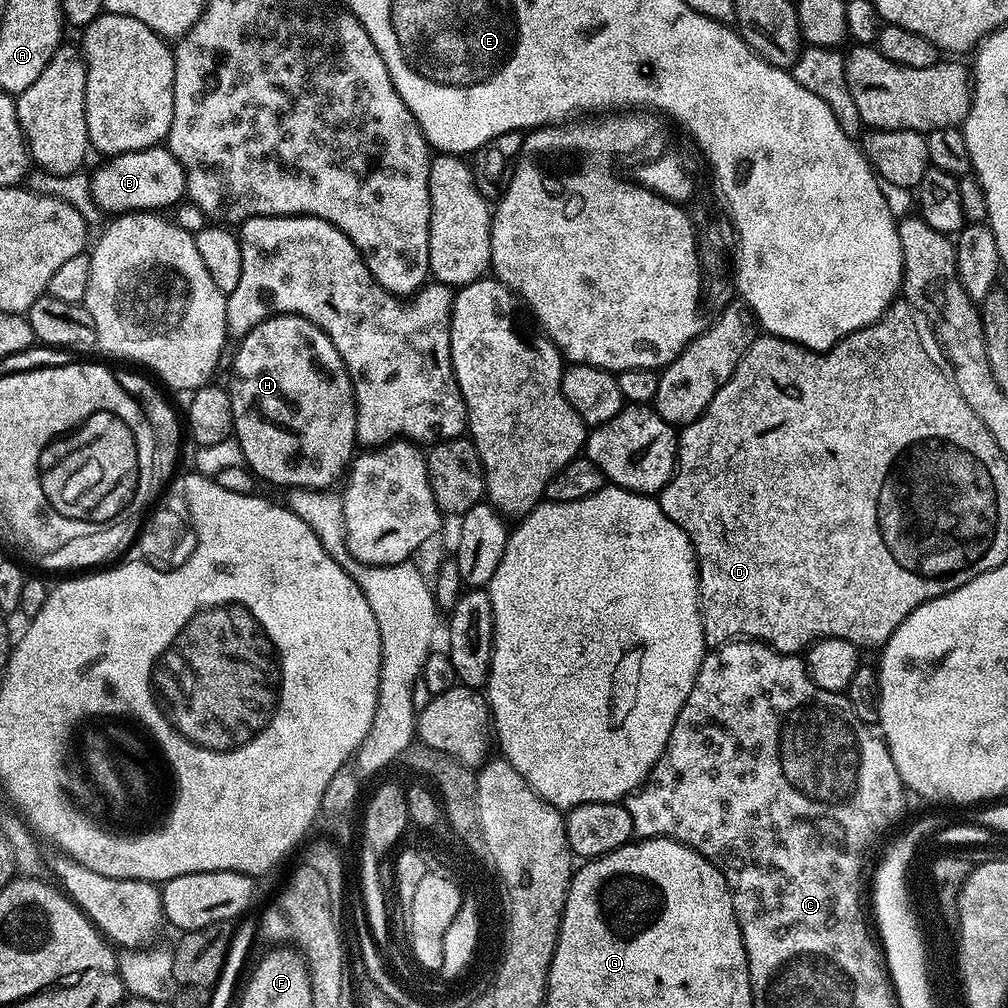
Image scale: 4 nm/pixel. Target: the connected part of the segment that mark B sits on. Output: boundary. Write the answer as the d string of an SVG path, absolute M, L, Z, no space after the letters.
M167 146L143 148L137 152L122 152L103 161L105 164L91 173L92 193L96 203L108 214L171 209L185 199L187 180L184 167Z

